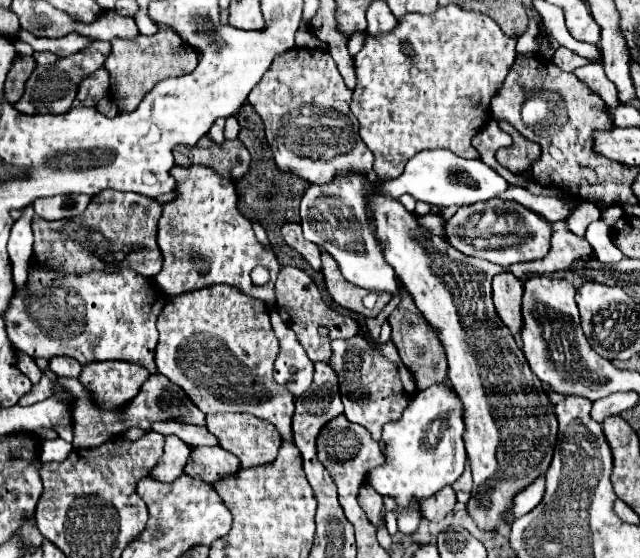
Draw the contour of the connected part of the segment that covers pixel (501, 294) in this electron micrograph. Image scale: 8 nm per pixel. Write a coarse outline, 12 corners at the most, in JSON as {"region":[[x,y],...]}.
{"region":[[504,271],[494,277],[494,305],[502,323],[522,329],[522,281]]}

